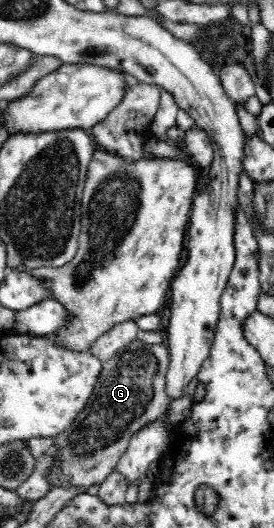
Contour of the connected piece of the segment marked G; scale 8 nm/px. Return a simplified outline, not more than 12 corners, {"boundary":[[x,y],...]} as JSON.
{"boundary":[[139,339],[102,361],[43,479],[100,485],[165,414],[169,353]]}

